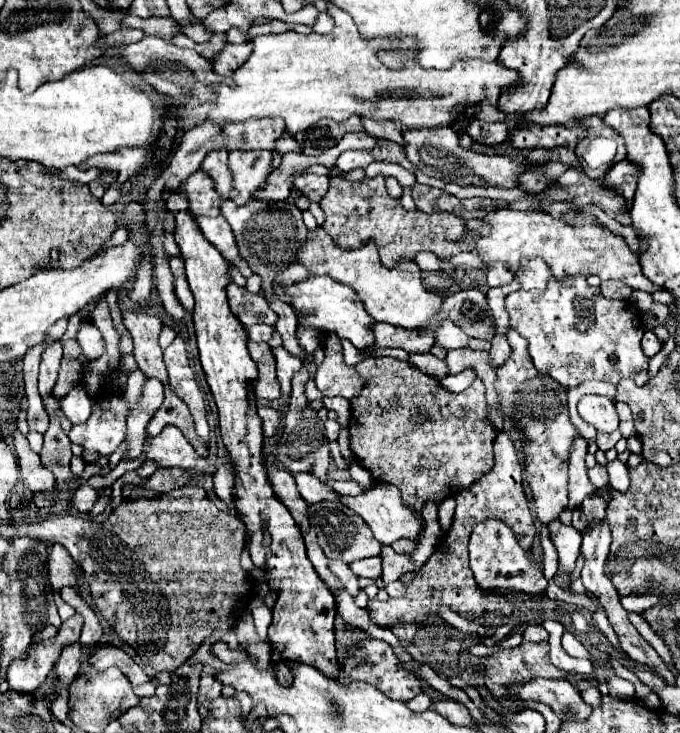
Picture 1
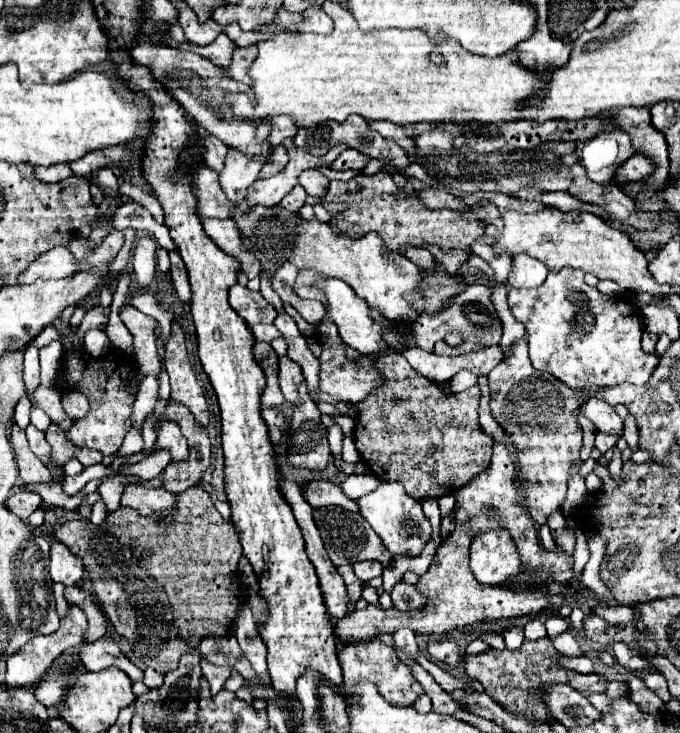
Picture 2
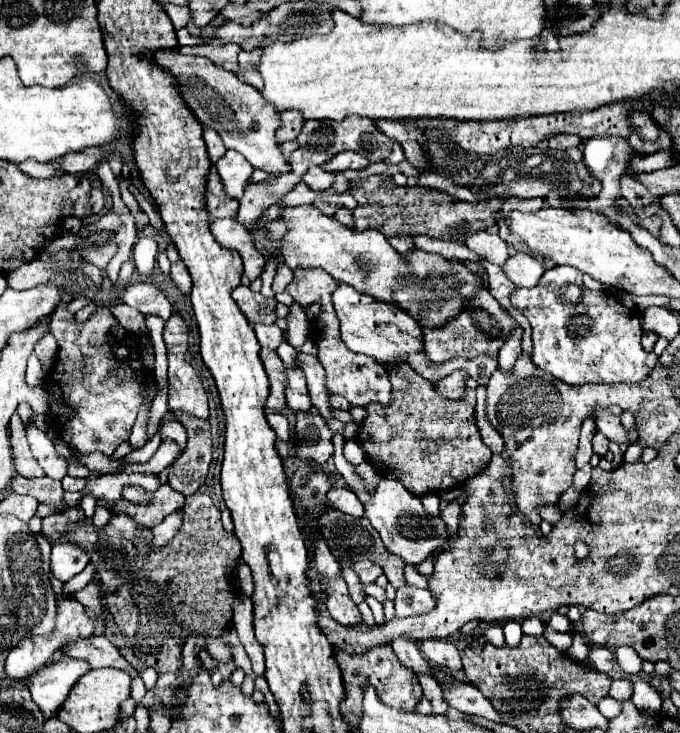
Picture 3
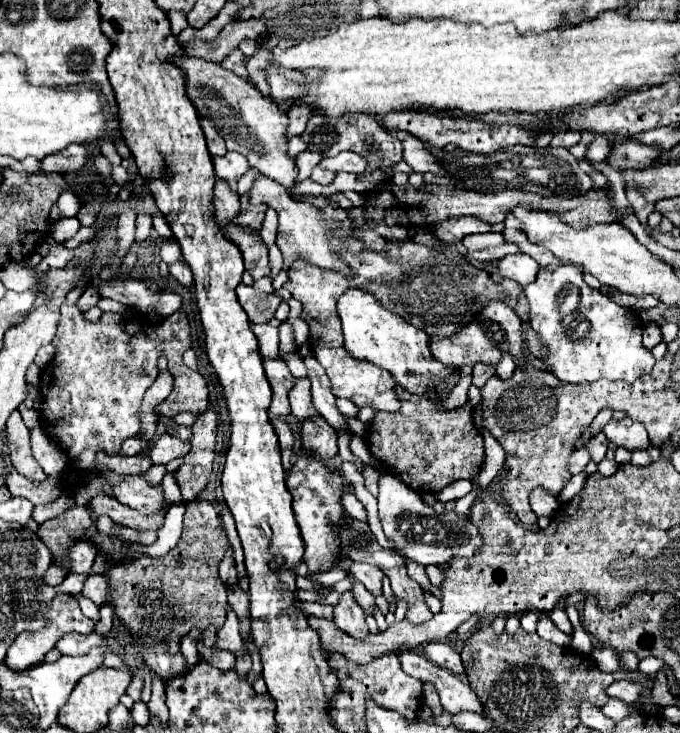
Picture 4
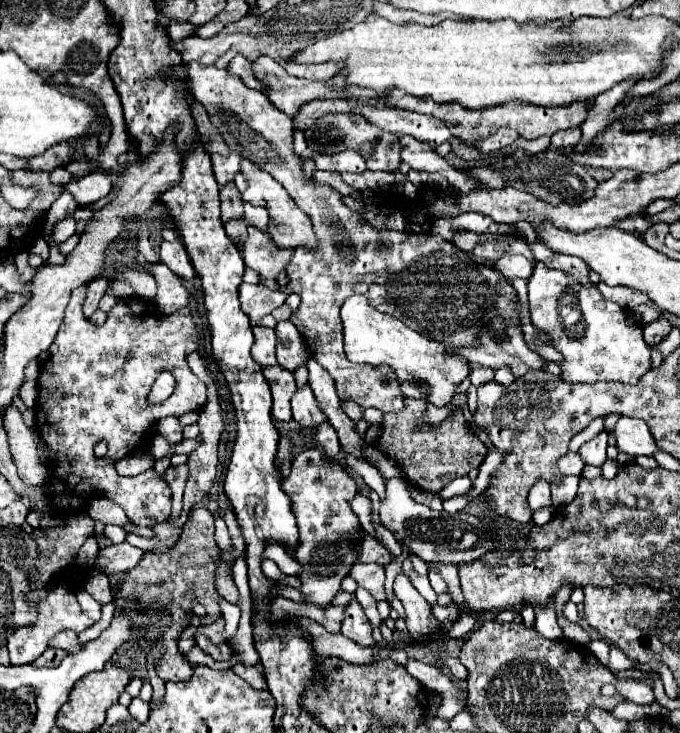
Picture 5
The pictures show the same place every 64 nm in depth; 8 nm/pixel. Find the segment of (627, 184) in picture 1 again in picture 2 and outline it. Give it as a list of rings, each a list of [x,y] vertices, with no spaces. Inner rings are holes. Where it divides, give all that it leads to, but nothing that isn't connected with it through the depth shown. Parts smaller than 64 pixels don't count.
[[[634,154],[630,160],[626,160],[618,172],[616,172],[616,182],[626,182],[626,180],[644,180],[652,172],[654,164],[648,156],[644,154]]]

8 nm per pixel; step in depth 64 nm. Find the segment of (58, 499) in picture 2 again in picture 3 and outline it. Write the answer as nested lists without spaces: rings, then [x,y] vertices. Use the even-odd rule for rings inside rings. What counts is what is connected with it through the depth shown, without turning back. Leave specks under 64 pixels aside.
[[[16,474],[10,482],[12,492],[16,494],[28,494],[32,498],[36,498],[40,504],[48,504],[48,506],[60,506],[62,504],[62,484],[58,480],[52,480],[48,476],[44,478],[22,478],[20,474]]]

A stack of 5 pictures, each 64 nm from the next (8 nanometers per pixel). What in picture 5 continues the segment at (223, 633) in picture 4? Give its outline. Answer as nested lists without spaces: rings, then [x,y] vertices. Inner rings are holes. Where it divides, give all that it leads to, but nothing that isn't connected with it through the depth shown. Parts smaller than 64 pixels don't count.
[[[224,598],[220,600],[220,610],[222,610],[222,616],[226,620],[226,632],[230,636],[236,634],[238,630],[238,620],[240,620],[240,608],[236,604],[228,604]]]

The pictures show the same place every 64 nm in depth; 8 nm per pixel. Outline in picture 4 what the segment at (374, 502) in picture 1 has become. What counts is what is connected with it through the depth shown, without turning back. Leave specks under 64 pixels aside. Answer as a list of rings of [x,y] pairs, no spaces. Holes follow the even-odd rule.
[[[392,474],[380,478],[378,516],[386,536],[396,542],[396,546],[404,552],[404,556],[424,566],[436,564],[442,568],[444,564],[450,564],[450,560],[454,558],[474,556],[476,550],[482,546],[482,536],[478,528],[468,522],[470,518],[466,514],[458,512],[448,512],[448,516],[436,514],[434,508],[424,504],[418,492],[414,492],[410,486],[406,486],[400,478]]]

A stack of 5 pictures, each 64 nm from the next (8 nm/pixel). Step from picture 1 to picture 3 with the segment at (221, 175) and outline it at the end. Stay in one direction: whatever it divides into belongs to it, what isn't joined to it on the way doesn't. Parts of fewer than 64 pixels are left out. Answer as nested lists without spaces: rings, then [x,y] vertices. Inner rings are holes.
[[[204,128],[204,140],[206,140],[206,148],[208,148],[208,154],[210,154],[212,164],[216,164],[216,160],[226,152],[226,148],[224,148],[220,136],[214,130]]]

